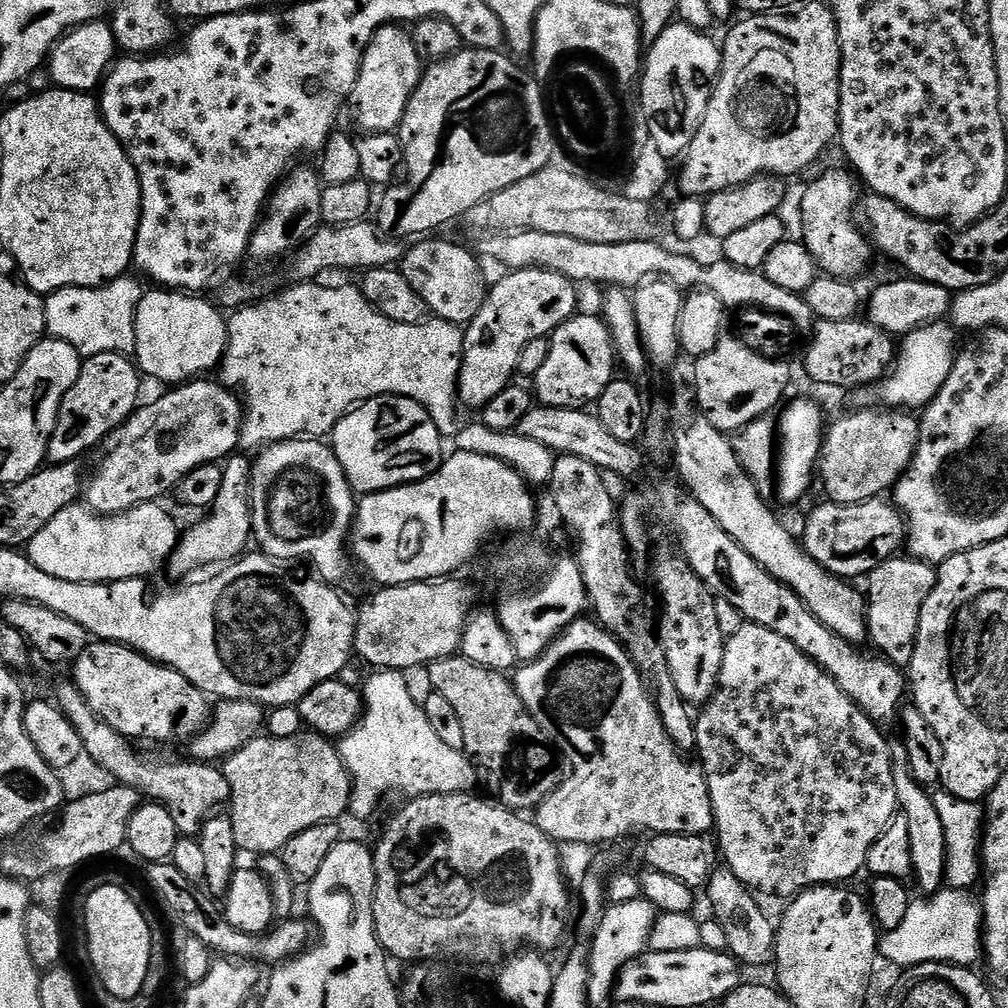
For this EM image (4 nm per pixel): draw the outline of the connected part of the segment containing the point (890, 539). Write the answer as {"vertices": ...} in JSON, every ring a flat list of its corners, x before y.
{"vertices":[[877,498,861,504,823,502,818,505,804,524,802,547,805,554,832,576,866,578,879,564,893,559,906,540,906,525,900,509,886,501]]}

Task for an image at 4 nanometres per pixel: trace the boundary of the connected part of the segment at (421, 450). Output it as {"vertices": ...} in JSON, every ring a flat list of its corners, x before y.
{"vertices":[[379,396,364,401,344,415,330,434,330,447,336,453,352,491,357,494,384,492,387,488,401,488,404,484,425,480,444,463,444,444,445,437,441,436,438,426,434,426,434,418,426,414,422,405,405,396]]}

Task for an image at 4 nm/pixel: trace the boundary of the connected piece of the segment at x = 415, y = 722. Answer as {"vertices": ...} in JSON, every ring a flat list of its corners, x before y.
{"vertices":[[376,670,371,674,362,687,363,715,338,744,342,762,352,775,349,813,366,820,391,792,405,792,408,798,467,793,476,780,473,761,439,740,438,733,426,722,421,701,412,697,412,688,404,677,407,675,400,670]]}

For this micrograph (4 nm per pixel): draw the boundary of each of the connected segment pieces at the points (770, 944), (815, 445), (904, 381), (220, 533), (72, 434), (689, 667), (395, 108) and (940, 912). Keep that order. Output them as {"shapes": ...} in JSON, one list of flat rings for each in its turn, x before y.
{"shapes":[[[718,866,706,885,708,900,712,903,711,915,726,933,728,952,735,956,741,965,767,964,773,959,776,950,776,928,768,921,766,913,754,900,753,893,738,879,727,866]],[[796,400,778,416,778,463,774,468,774,492,784,504,796,504,808,492,818,468,820,447,824,444,826,419,812,400]],[[941,322,922,326,911,332,909,336,903,337,898,344,894,370,875,386,855,389,854,396,860,403,857,405,880,405,888,410,923,409,935,398,938,390,942,390,952,365,956,363,958,348,952,345,956,340,955,334,957,335,951,323]],[[233,454,223,465,224,477,222,490,218,490,218,498,212,504,205,520,200,520,189,532,181,535,176,548,172,552,170,569,176,578,188,578,191,572,204,568,207,564,223,565,235,561,245,555,252,534,252,460,249,457]],[[103,352,87,357,80,365,78,382,66,390,66,398,60,403,54,434,50,434,48,443,47,463,70,464,79,461,83,452,99,449,108,433,121,428,141,403,140,380,137,365,125,353]],[[683,555,668,556,656,564,656,588,664,603,664,617,658,620,658,635,666,650,666,662,670,662,670,678,678,688,678,694,690,706,703,706,716,692,716,679,720,676,725,637,718,630,718,614,714,614,717,599,707,586,690,570]],[[383,24,370,38,370,42,364,51,364,57,360,63,360,73,356,79,354,90,348,96,347,107,352,108,352,116,356,119,356,124,365,133,370,132,396,132,400,126,400,120,404,116,406,106,414,94,414,90,420,84,422,75,422,61,418,50,414,50,414,42,407,31,403,32,403,27,394,24]],[[943,887,938,892,929,895,927,898,920,898,924,900,915,899,912,904,907,908,906,915,902,918,902,923,898,926,897,930,892,930,888,933,885,933,878,942,878,952,879,955,882,955,884,958,888,958,892,964,899,967,901,970,907,970,912,967,916,967,919,964,927,964,927,963,935,963,935,964,951,964,952,967,971,967,974,962,974,953,979,953,979,950,982,946,982,939,983,939,983,907,972,900,972,894,963,888,950,888,950,887]]]}

